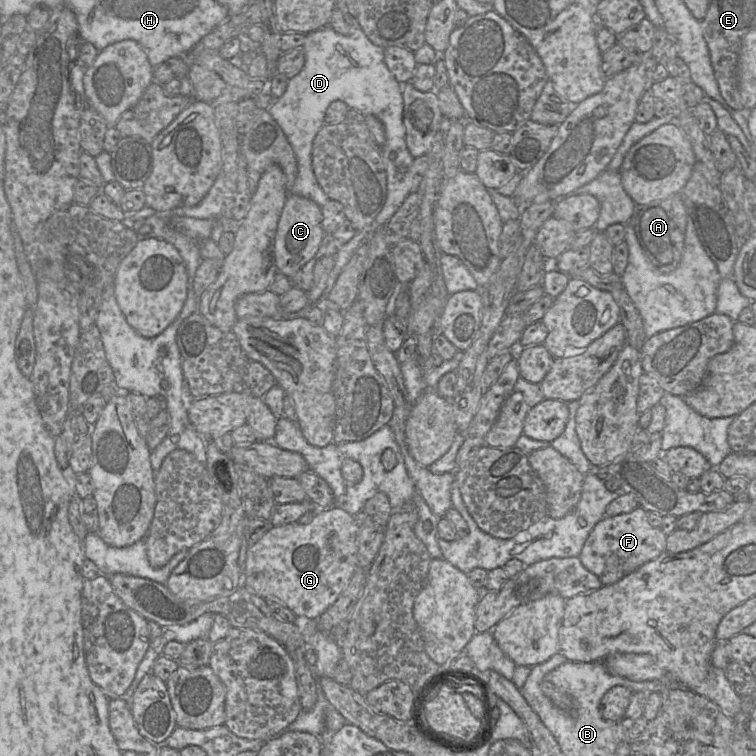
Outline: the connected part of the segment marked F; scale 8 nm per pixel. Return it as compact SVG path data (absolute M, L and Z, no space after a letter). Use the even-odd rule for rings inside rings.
M638 506L629 513L601 519L589 533L579 559L603 585L611 585L666 551L666 539L667 536L660 528L649 524L646 511Z

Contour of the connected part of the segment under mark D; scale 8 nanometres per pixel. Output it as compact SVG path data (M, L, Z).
M343 11L343 13L344 13L344 16L345 16L346 22L351 26L351 33L349 35L342 35L342 34L337 33L329 25L327 25L323 28L320 28L316 31L313 31L313 32L310 32L310 33L306 34L305 43L302 47L303 50L304 50L304 54L305 54L305 64L304 64L302 70L296 76L294 76L292 79L290 79L288 81L287 88L286 88L286 91L284 92L284 94L279 99L275 99L272 102L272 104L270 105L270 107L268 108L269 114L272 116L272 118L276 121L276 123L280 126L283 133L285 134L289 144L292 147L292 150L295 154L295 158L296 158L296 161L297 161L297 168L298 168L297 176L296 176L296 179L294 181L294 184L293 184L293 186L292 186L292 188L289 192L292 193L292 194L296 194L296 195L300 195L300 196L309 198L312 201L314 201L315 203L317 203L320 207L324 206L326 204L326 202L329 200L329 198L324 193L322 188L319 186L319 184L317 182L317 179L314 175L313 169L312 169L312 145L313 145L313 140L314 140L315 136L317 135L317 133L319 132L321 127L324 125L325 112L326 112L328 106L332 102L334 102L336 100L340 100L340 101L344 102L349 107L350 110L356 110L356 111L360 112L363 115L372 114L372 115L376 116L383 123L383 125L385 127L386 141L385 141L385 144L381 147L382 159L383 159L383 162L385 164L386 181L387 181L387 184L386 184L387 185L387 193L386 193L385 203L384 203L381 211L379 212L379 214L376 216L375 220L370 225L368 225L367 227L365 227L364 229L362 229L360 231L357 231L355 233L355 235L350 239L349 242L347 242L347 243L345 243L344 245L341 246L341 249L339 250L339 252L338 252L338 254L335 258L334 267L333 267L333 269L331 270L331 272L329 274L327 284L326 284L326 288L325 288L325 290L322 294L321 299L318 302L320 302L322 299L327 299L328 298L328 295L329 295L331 289L333 288L336 280L338 279L340 273L342 272L344 267L347 265L347 263L350 261L350 259L352 258L352 256L354 255L356 250L359 248L359 246L361 244L363 244L366 240L369 240L371 235L376 230L383 227L391 219L391 217L399 209L399 207L402 205L402 203L404 202L405 198L409 195L409 193L411 193L413 191L417 191L417 187L418 187L418 184L419 184L417 182L417 179L415 178L414 174L411 171L411 165L412 165L412 162L413 162L413 157L410 154L410 152L408 151L406 141L405 141L405 126L403 124L402 85L396 81L393 74L389 71L389 69L387 68L387 66L385 64L385 61L384 61L384 48L381 48L379 46L374 45L366 37L366 35L362 31L361 27L359 26L359 23L357 22L357 20L352 15L350 15L348 13L348 11Z

